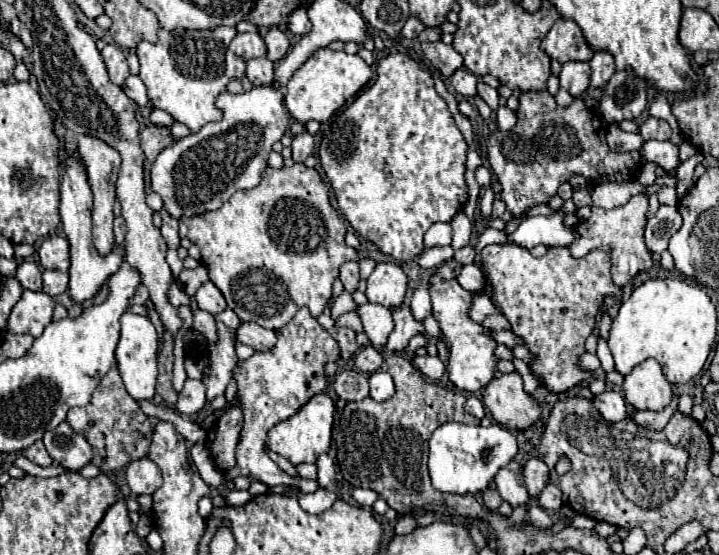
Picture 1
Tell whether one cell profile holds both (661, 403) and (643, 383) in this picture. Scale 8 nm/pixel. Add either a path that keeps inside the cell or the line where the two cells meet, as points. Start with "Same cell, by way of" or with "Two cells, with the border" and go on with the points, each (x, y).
Same cell, by way of (654, 392)

